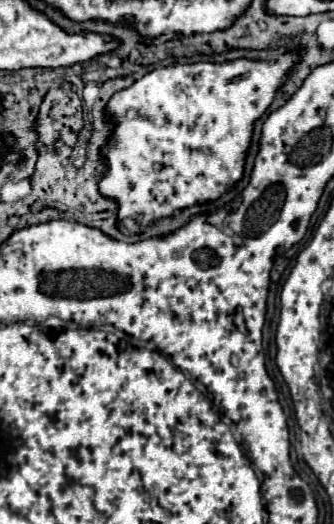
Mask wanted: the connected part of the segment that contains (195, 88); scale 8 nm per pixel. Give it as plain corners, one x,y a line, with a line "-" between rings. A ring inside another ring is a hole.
291,54
273,62
235,60
223,64
177,64
171,68
157,68
133,86
117,92
109,102
109,110
123,120
123,134
121,140
111,144
105,152
109,158
107,176
99,182
99,190
119,202
119,220
133,220
141,226
141,230
145,230
157,218
171,216
197,202
217,200
235,182
239,182
253,136
253,124
269,108
289,70
-
129,110
135,110
137,116
127,118

